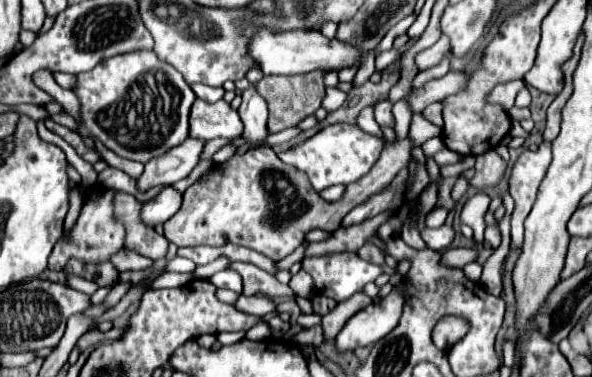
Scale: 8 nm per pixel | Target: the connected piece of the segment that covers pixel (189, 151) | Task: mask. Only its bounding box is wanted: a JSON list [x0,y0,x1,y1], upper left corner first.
[136,137,204,193]

